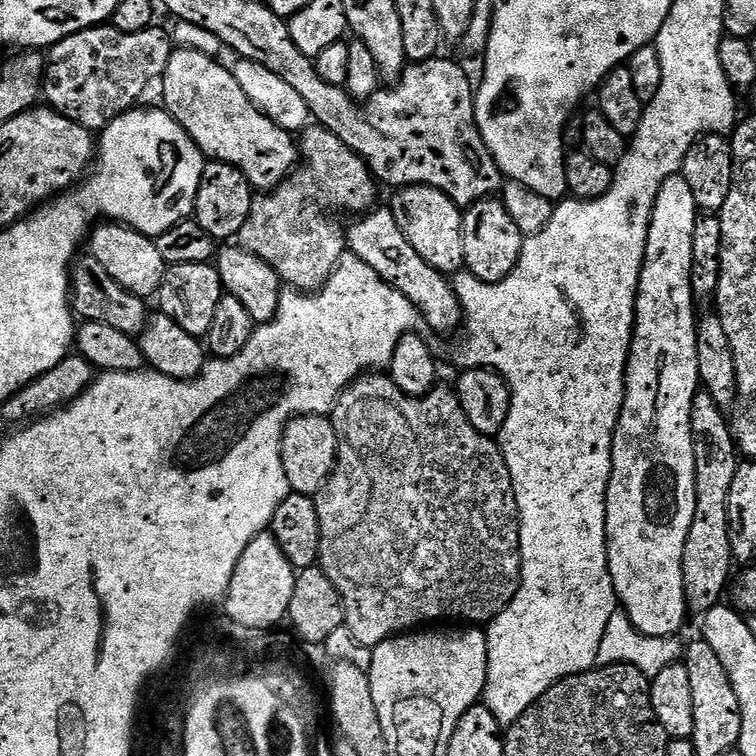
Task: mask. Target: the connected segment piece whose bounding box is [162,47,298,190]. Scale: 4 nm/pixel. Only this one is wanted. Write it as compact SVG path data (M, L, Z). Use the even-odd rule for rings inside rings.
M177 47L170 54L170 62L166 62L166 70L162 87L164 87L163 111L176 119L178 126L190 134L190 138L200 148L200 153L209 161L221 160L224 164L234 166L246 174L253 189L271 190L277 188L282 181L292 175L298 164L298 148L294 143L293 133L277 124L266 114L260 112L250 98L246 98L246 90L238 86L238 78L231 67L223 68L221 61L215 56L207 56L192 48Z

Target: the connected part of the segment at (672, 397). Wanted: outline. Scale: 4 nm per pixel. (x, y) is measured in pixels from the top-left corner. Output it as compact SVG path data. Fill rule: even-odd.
M677 174L666 178L666 182L662 182L662 188L658 190L658 198L654 198L654 210L650 218L650 230L646 238L646 258L642 266L642 274L638 282L638 294L636 295L636 327L632 329L632 345L628 351L628 369L624 375L624 401L622 402L622 410L620 417L616 423L614 430L614 438L612 439L612 473L610 474L610 482L608 483L608 493L606 494L606 542L608 543L608 569L610 570L610 578L614 582L614 590L619 607L630 618L630 622L639 632L647 636L676 636L679 628L683 626L684 619L689 619L688 603L686 602L686 594L684 593L684 583L682 582L682 554L686 550L686 534L690 534L690 522L694 522L694 506L696 505L696 471L694 470L694 442L692 441L692 431L690 430L690 406L694 402L696 393L701 387L700 375L698 374L698 346L696 345L696 326L698 323L697 305L694 303L691 290L691 263L693 261L693 243L694 243L694 224L698 215L698 209L694 202L692 191L690 191L689 183L686 178Z

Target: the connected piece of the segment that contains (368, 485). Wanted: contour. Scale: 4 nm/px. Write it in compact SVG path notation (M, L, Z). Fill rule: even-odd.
M364 374L353 384L348 385L340 393L339 399L336 400L336 407L332 409L330 419L334 426L334 434L338 438L338 450L336 451L336 469L332 472L331 478L324 485L322 491L316 493L314 497L316 509L318 510L318 526L320 527L320 559L318 566L326 574L326 578L330 578L330 582L334 582L334 590L338 590L338 594L342 598L344 622L353 639L362 647L373 649L382 642L389 640L392 636L399 636L405 632L419 629L421 626L435 625L432 624L435 620L452 620L448 622L459 622L464 626L487 626L491 624L498 614L502 614L502 610L506 610L506 606L510 606L510 602L520 585L520 515L518 514L518 506L510 482L510 470L506 470L506 462L500 452L499 443L493 437L482 434L478 430L474 430L474 426L470 426L470 418L466 418L455 391L451 387L437 386L422 397L407 396L402 394L402 390L398 390L398 386L394 386L391 376L387 374Z

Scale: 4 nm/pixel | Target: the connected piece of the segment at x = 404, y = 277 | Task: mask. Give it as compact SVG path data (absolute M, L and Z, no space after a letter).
M380 206L361 215L357 224L347 225L346 248L351 255L362 258L382 282L386 282L398 294L405 296L420 312L420 319L429 324L436 332L452 332L461 327L464 311L458 302L453 281L445 273L434 270L430 262L426 262L414 251L414 246L406 242L398 222L394 222L391 207Z

